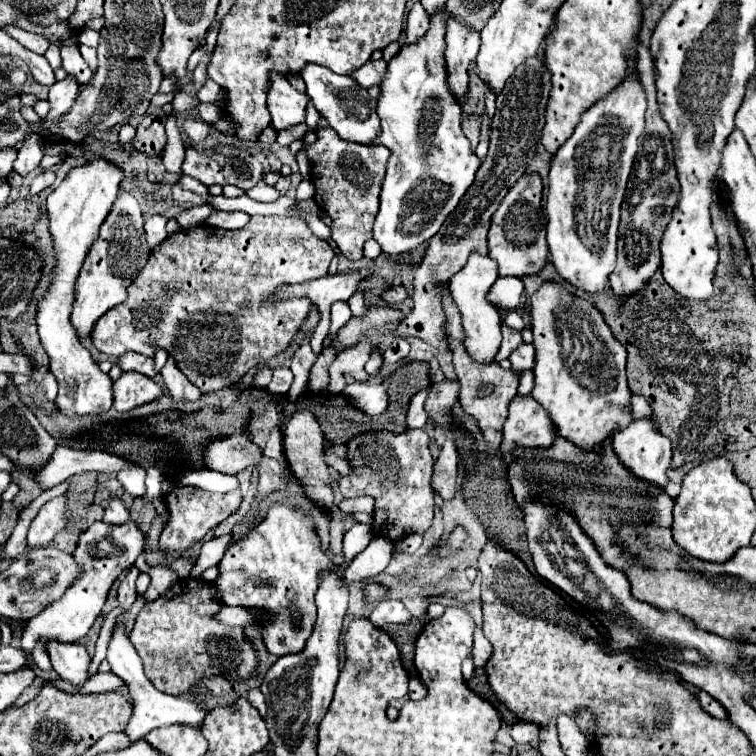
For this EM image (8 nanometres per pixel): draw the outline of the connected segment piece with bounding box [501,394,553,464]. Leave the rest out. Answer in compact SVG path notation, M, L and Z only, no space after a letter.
M519 394L509 404L509 418L505 422L505 440L501 444L503 460L509 464L509 454L515 446L551 446L553 444L553 422L547 412L531 398Z

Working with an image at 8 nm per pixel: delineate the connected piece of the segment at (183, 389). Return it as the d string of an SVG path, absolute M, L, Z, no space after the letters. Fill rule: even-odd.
M169 356L167 364L163 366L161 370L161 376L165 380L165 386L167 386L167 392L177 398L177 400L197 400L201 396L201 390L197 390L197 386L193 386L185 374L179 370L177 362L173 356Z

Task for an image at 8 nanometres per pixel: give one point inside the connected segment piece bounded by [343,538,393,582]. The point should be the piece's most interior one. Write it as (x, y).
(374, 558)

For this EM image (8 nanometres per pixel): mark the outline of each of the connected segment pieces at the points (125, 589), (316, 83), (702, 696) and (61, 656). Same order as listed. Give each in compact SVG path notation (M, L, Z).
M131 566L127 576L121 580L121 586L119 586L119 604L121 608L127 612L131 608L131 604L135 602L137 598L137 592L135 592L135 580L139 576L139 570L137 566Z
M317 64L305 66L305 70L301 72L301 78L307 84L307 94L311 96L317 112L323 118L327 118L329 126L343 140L371 144L379 136L379 116L375 112L375 100L355 80L351 80L349 76L339 76Z
M699 692L697 698L701 700L701 706L703 706L711 716L715 716L715 718L719 718L719 720L729 720L729 716L725 714L723 706L721 706L715 698L709 698L705 692Z
M49 642L47 650L49 650L53 670L59 674L59 678L63 678L65 682L71 682L73 686L85 684L89 680L91 656L83 644Z

